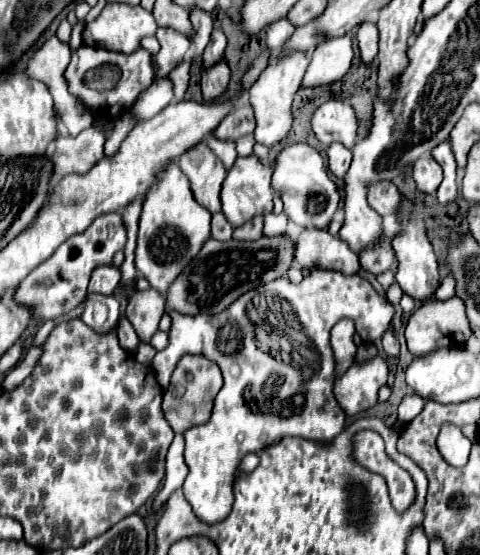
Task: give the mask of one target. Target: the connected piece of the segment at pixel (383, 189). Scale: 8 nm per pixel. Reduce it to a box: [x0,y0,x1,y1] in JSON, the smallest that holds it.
[367,180,401,216]

